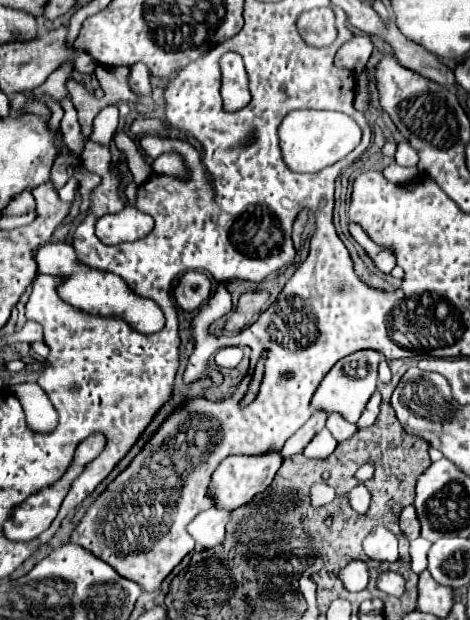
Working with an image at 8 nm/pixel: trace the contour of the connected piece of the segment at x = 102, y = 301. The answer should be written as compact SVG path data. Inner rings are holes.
M47 243L47 245L37 249L35 259L37 259L37 265L39 265L41 273L63 277L64 281L57 287L57 293L65 303L75 305L75 307L79 307L87 313L105 315L105 317L109 317L109 315L135 317L143 311L143 321L129 321L141 333L155 333L163 327L163 323L165 323L163 313L159 311L159 307L155 303L151 303L149 299L143 299L143 301L137 299L119 275L99 271L99 269L93 269L93 267L87 267L87 265L79 263L73 245L69 245L69 243Z

